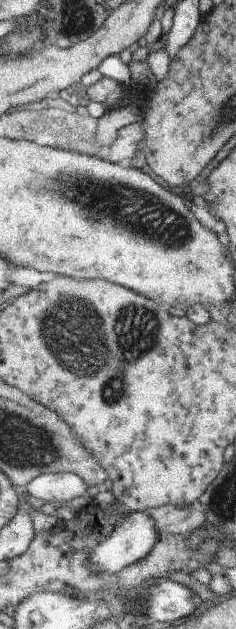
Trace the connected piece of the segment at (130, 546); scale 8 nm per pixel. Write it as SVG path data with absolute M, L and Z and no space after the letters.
M143 510L133 512L114 529L110 537L95 547L91 556L91 566L94 571L103 574L123 570L126 566L144 559L154 549L161 536L162 533L157 528L157 521L148 512Z

